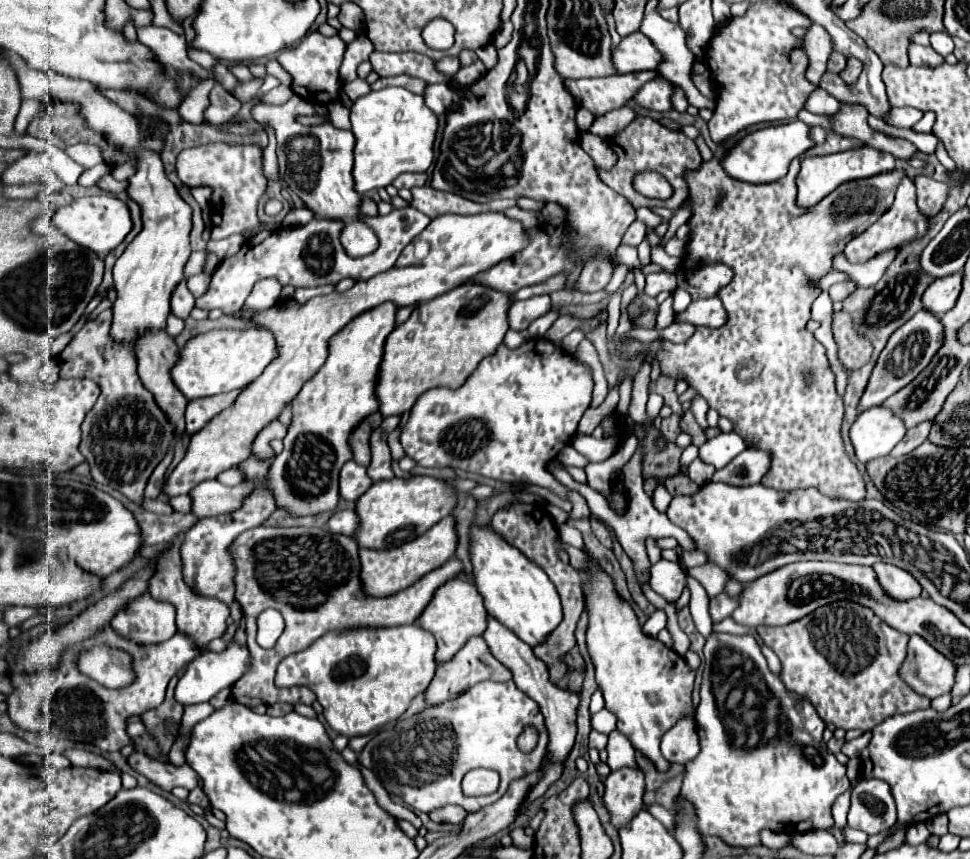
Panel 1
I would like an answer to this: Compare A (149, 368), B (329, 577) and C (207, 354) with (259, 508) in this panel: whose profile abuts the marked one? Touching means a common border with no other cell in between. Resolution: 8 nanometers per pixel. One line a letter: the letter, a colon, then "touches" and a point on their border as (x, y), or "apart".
A: apart
B: touches (232, 557)
C: apart

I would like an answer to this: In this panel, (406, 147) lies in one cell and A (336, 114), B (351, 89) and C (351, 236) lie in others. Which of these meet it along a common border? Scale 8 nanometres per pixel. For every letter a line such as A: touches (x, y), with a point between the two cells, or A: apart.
A: touches (349, 120)
B: touches (362, 96)
C: touches (352, 164)

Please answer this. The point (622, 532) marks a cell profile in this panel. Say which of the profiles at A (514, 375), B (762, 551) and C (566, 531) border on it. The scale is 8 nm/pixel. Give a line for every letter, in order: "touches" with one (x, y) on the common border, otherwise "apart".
A: touches (570, 489)
B: touches (681, 528)
C: apart

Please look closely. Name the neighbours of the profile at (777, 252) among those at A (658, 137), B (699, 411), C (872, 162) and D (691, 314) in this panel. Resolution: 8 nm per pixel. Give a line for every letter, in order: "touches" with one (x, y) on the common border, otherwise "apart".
A: touches (686, 180)
B: touches (704, 399)
C: touches (833, 189)
D: touches (722, 324)

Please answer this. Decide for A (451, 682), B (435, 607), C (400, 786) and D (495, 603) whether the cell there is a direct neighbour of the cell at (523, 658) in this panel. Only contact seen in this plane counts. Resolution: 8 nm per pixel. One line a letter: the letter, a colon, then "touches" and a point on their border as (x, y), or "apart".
A: touches (497, 658)
B: touches (486, 626)
C: touches (540, 711)
D: touches (511, 631)

